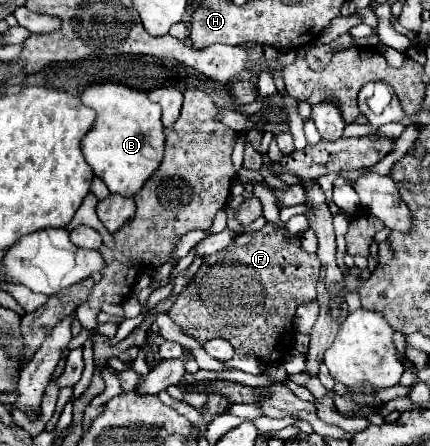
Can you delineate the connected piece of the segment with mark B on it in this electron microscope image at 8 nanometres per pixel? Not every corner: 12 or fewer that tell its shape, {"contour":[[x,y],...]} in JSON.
{"contour":[[122,84],[90,86],[86,162],[134,196],[162,164],[160,106]]}

